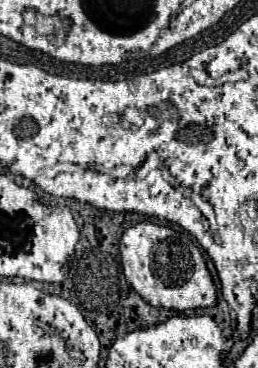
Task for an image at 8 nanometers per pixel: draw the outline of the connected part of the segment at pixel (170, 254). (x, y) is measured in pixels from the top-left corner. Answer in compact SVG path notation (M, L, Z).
M150 221L132 225L120 239L122 271L132 289L152 307L188 311L216 305L216 285L204 257L186 231L156 225Z

